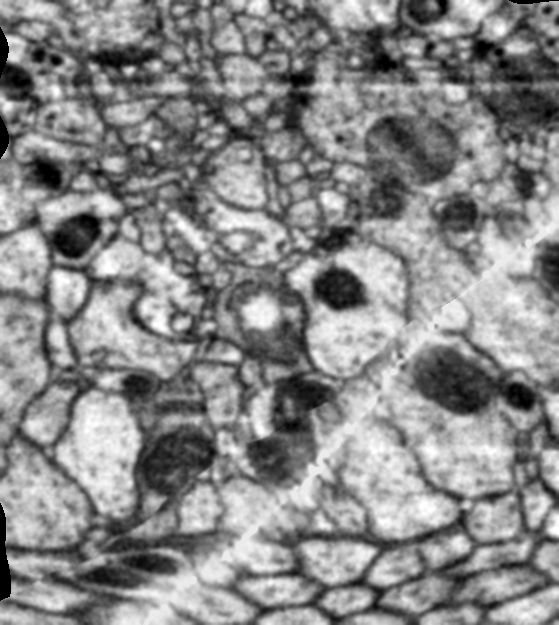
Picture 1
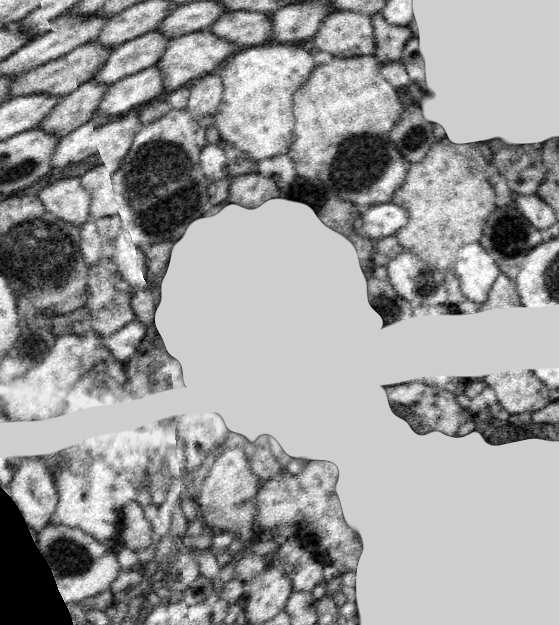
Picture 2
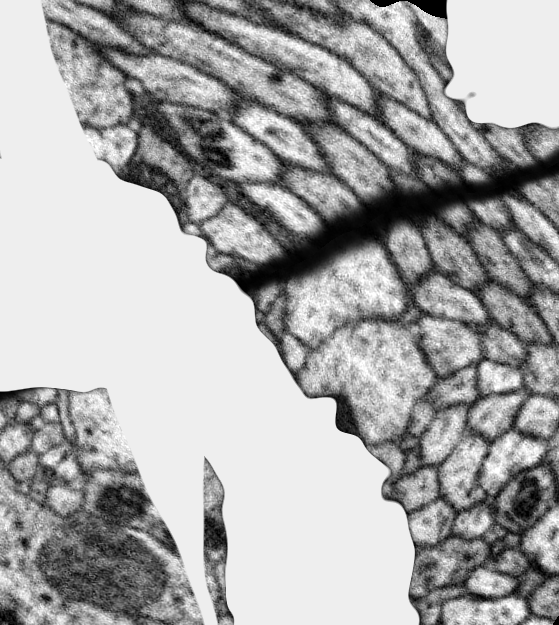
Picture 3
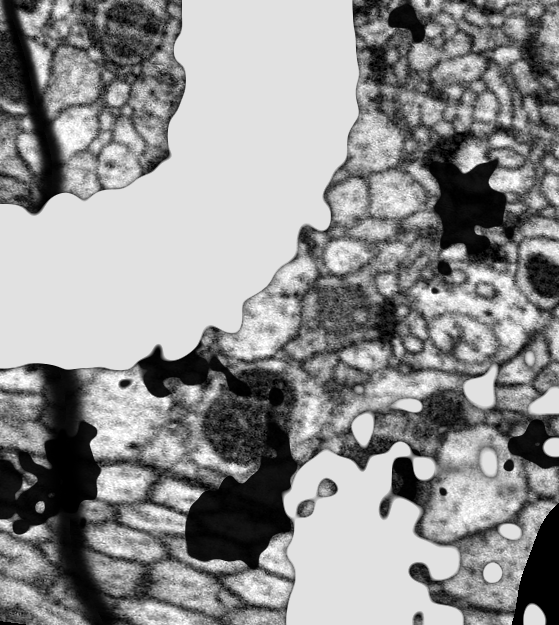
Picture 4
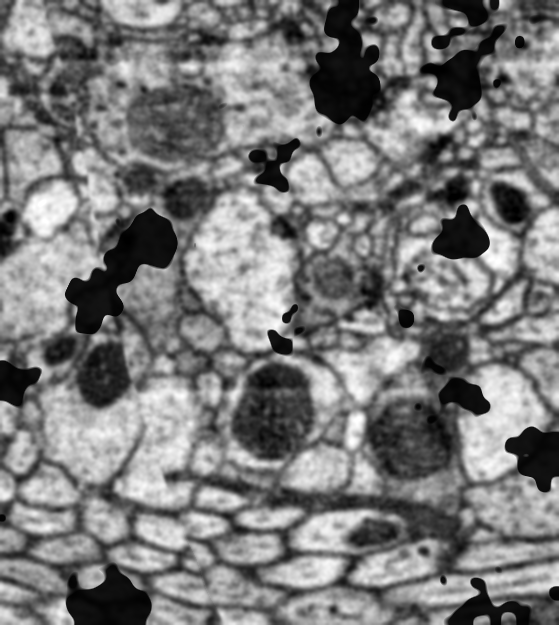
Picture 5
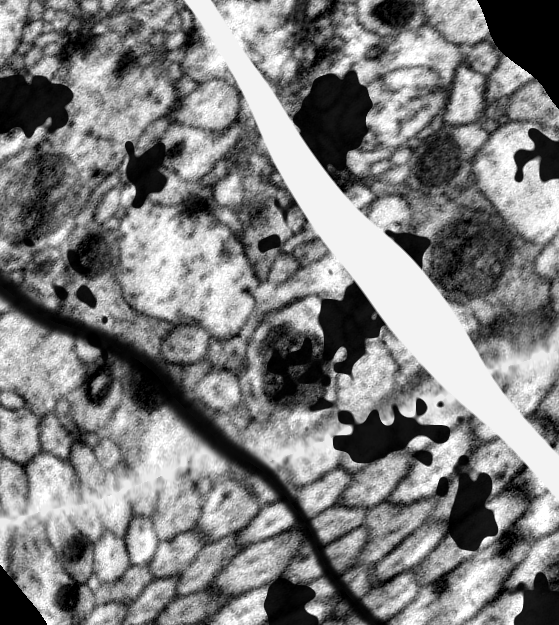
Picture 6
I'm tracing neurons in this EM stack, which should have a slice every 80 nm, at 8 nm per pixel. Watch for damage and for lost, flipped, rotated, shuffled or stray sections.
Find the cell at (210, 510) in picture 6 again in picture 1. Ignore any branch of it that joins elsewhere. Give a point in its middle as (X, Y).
(391, 568)

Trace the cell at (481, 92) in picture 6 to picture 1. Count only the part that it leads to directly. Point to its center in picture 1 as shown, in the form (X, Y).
(67, 289)

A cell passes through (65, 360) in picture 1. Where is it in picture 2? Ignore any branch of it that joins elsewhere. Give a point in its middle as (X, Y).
(1, 464)

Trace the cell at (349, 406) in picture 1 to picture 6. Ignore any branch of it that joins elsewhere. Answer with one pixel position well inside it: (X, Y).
(184, 345)

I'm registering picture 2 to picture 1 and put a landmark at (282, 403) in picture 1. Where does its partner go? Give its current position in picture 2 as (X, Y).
(145, 217)

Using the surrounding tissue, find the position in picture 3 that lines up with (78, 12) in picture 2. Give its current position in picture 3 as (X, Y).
(369, 160)

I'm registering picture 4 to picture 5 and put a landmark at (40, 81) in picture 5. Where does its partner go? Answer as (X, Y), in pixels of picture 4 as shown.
(104, 4)

